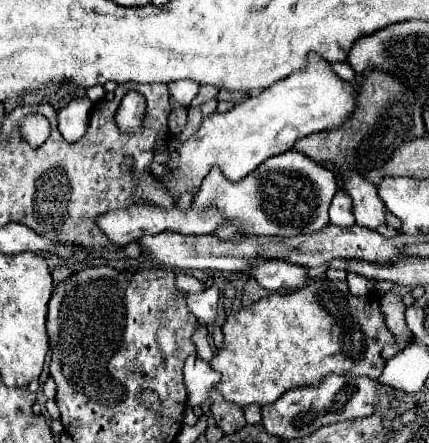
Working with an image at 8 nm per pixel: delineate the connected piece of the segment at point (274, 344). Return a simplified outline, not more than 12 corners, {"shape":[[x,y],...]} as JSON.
{"shape":[[311,280],[229,314],[209,364],[239,406],[377,380],[379,302]]}

